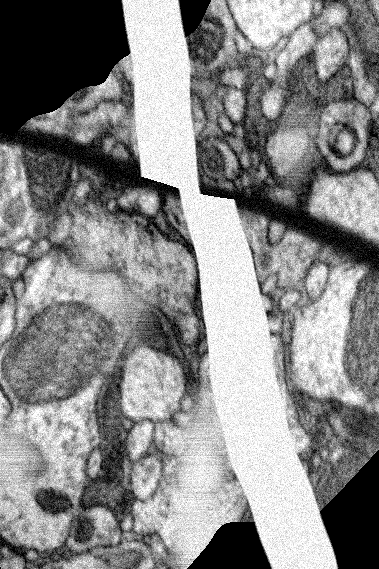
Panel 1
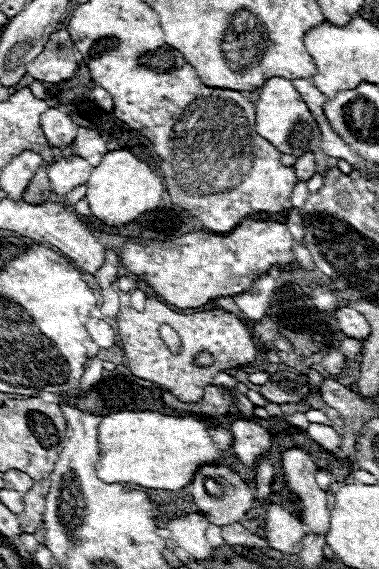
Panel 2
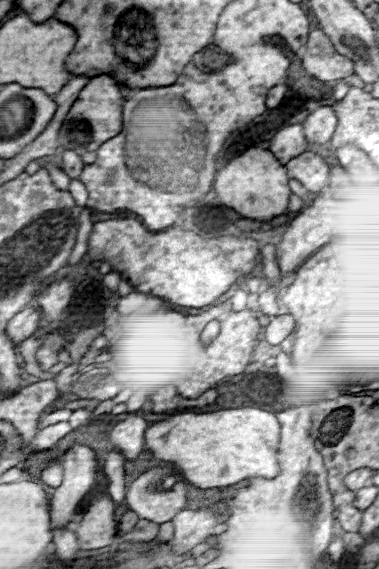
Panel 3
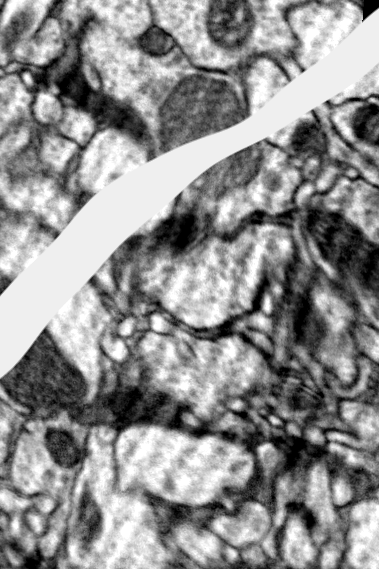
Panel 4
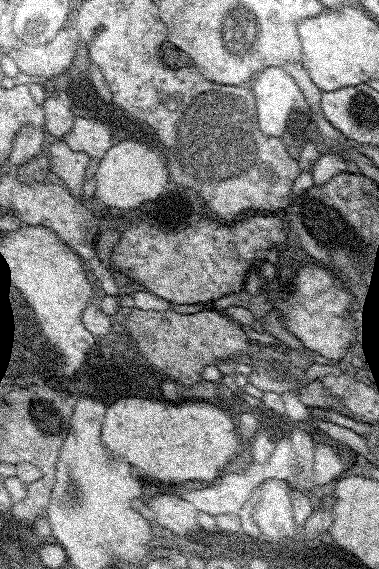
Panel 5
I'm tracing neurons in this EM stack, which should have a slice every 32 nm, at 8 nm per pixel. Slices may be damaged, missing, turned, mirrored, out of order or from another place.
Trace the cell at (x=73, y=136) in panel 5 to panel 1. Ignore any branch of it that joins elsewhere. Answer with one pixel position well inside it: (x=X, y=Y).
(x=138, y=441)

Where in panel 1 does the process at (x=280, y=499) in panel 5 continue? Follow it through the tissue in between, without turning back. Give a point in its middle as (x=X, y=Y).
(x=330, y=53)

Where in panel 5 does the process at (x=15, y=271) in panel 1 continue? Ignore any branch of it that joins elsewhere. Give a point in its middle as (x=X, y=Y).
(x=309, y=154)

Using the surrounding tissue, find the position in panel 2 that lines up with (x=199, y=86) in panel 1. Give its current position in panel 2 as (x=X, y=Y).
(x=357, y=421)

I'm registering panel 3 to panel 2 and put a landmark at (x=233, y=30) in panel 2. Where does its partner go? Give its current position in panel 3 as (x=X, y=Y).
(x=145, y=30)

